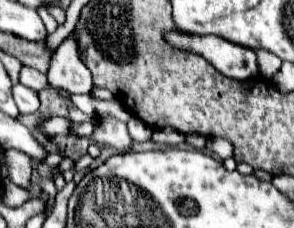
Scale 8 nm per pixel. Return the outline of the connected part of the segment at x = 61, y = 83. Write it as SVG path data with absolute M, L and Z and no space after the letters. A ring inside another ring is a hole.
M73 31L51 55L47 77L53 87L61 87L71 95L89 94L93 75L79 55L79 37Z

